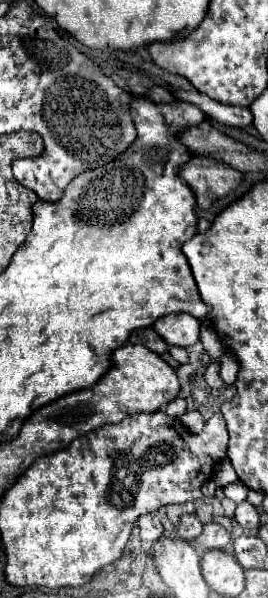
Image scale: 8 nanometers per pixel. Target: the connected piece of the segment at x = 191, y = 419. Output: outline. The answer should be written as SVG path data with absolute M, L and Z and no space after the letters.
M193 410L193 412L185 412L183 416L181 416L181 422L185 424L185 428L189 430L189 432L193 432L193 434L199 434L201 430L203 430L203 416L197 412L197 410Z

